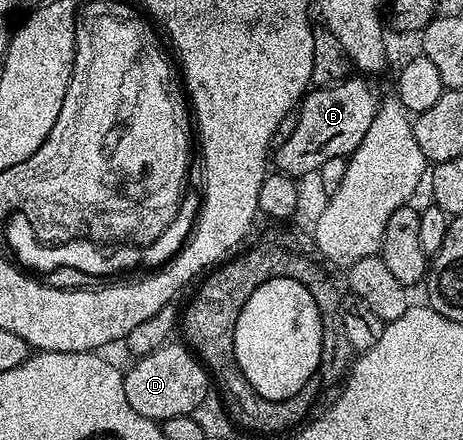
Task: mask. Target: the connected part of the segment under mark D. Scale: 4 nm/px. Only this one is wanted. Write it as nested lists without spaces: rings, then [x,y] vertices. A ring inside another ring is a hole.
[[[169,343],[158,347],[145,357],[135,358],[124,373],[126,399],[138,415],[157,423],[174,419],[174,415],[190,415],[198,403],[210,394],[210,378],[207,369],[200,364],[187,344]]]

